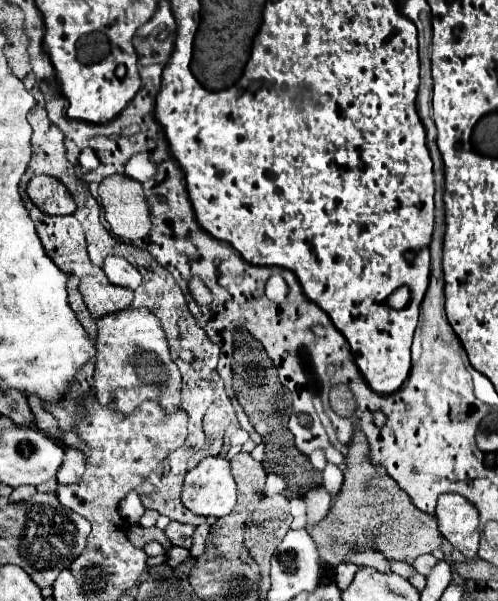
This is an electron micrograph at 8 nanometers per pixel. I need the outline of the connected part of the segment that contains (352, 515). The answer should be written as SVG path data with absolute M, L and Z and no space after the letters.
M359 428L355 430L347 448L365 452L347 452L343 468L345 480L337 498L331 502L329 514L321 522L307 526L307 532L319 548L321 560L329 566L337 566L345 560L345 556L357 552L359 548L367 548L381 552L387 560L413 564L417 556L431 554L433 550L441 548L443 536L437 528L437 518L415 508L411 498L383 470L383 466L375 466L369 460L367 438Z

